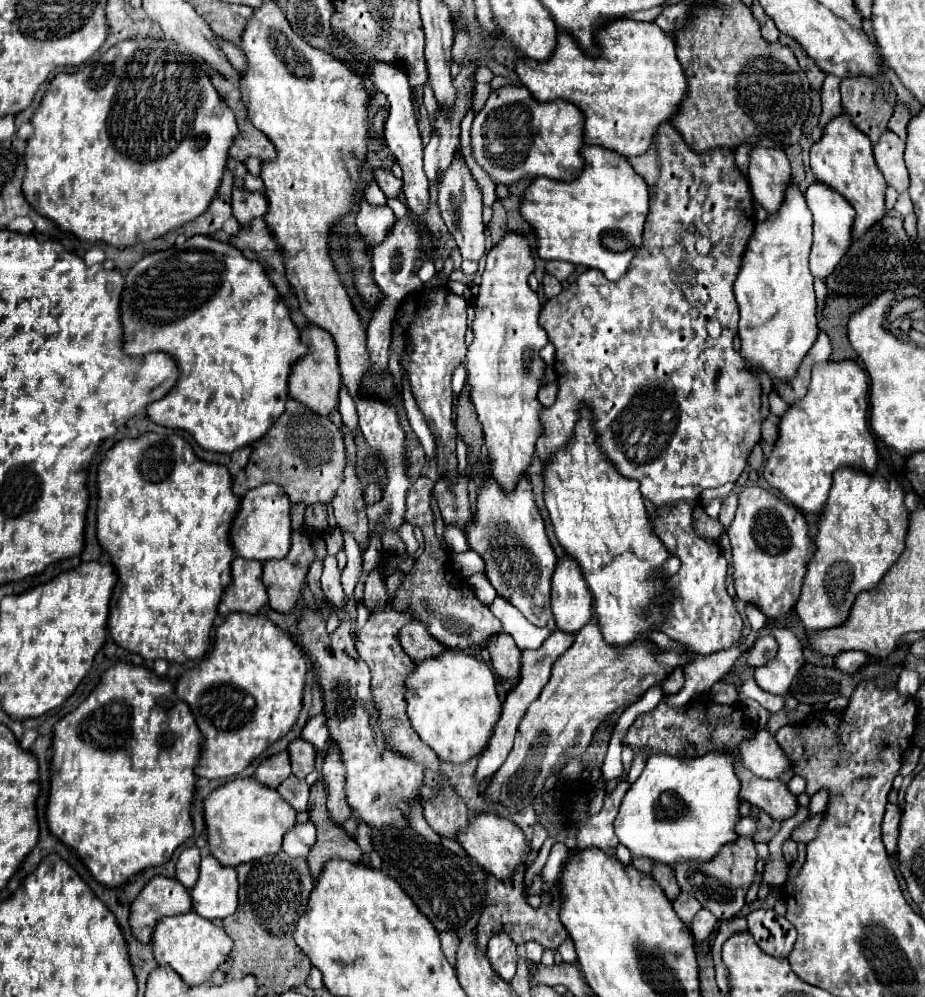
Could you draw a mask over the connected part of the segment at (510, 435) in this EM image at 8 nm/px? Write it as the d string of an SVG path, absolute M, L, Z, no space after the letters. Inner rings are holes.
M506 233L506 237L496 247L492 247L486 259L486 269L482 273L480 293L476 297L476 315L472 323L474 341L468 347L468 355L466 355L468 385L472 387L472 401L478 411L478 419L482 423L482 431L486 437L492 475L506 491L510 491L516 485L516 481L522 475L526 475L526 469L530 467L530 461L532 461L536 437L540 437L538 415L542 405L538 403L536 393L540 389L540 377L544 375L544 363L538 353L548 343L548 335L538 325L538 315L542 309L540 299L528 287L528 281L526 281L532 271L534 271L534 257L524 237L516 233Z

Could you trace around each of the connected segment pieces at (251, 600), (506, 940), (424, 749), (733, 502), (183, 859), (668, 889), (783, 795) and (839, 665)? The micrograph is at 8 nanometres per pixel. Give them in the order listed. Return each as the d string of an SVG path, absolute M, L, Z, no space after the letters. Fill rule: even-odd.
M236 557L232 561L232 583L226 587L224 597L218 605L218 613L222 617L234 611L248 615L258 615L262 611L262 607L268 603L268 595L264 593L260 571L260 561L242 557Z
M498 933L488 941L486 955L494 971L498 971L504 981L512 981L516 973L516 943L506 933Z
M390 605L384 611L374 611L366 621L366 625L356 633L356 649L372 669L372 693L376 695L376 707L380 709L380 725L384 729L384 735L388 737L388 745L404 753L410 761L416 761L426 769L432 767L438 773L436 753L432 753L432 749L428 749L428 745L424 745L420 737L416 737L416 731L412 729L412 725L408 725L408 717L404 715L404 677L412 671L414 661L400 647L396 631L400 631L400 625L412 621L416 619L406 613L396 613L394 609L390 609Z
M732 491L728 497L722 499L722 511L720 511L720 523L724 527L728 527L728 521L732 521L734 513L736 513L736 507L738 507L738 495Z
M198 847L184 849L176 863L176 881L180 881L188 891L192 889L192 885L196 885L198 865L200 865L200 849Z
M652 863L652 877L658 881L658 885L664 889L666 897L672 901L678 893L680 893L680 887L676 883L676 877L672 873L672 869L668 865L660 865L660 863Z
M740 759L734 761L734 767L742 785L738 795L740 801L764 809L774 821L780 823L798 811L796 797L788 791L788 787L782 781L768 781L754 775L750 769L744 767Z
M846 651L846 653L840 653L836 657L836 669L842 673L856 673L866 663L866 659L868 659L866 653Z

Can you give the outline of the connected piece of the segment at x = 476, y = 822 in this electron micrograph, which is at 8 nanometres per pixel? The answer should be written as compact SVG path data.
M476 813L470 825L458 833L458 843L482 869L500 881L508 881L514 873L514 867L526 865L530 855L530 845L524 839L524 833L510 819L502 819L496 813Z

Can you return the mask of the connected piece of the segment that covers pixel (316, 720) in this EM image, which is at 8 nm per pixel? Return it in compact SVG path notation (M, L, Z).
M314 715L306 721L302 729L302 739L310 741L318 751L322 751L328 743L328 727L324 725L324 715Z

